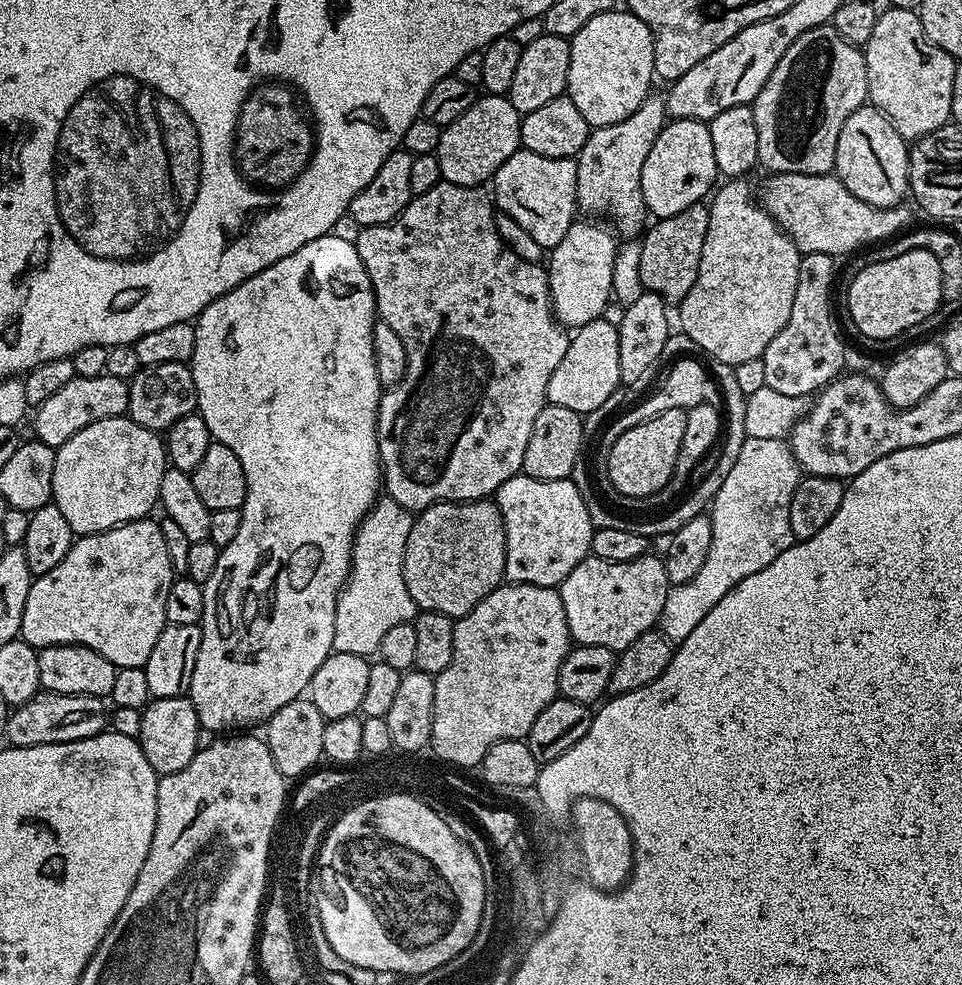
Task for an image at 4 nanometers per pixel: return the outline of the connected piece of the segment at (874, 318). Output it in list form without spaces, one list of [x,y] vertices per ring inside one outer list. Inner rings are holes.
[[[906,250],[898,258],[866,266],[847,284],[846,307],[859,331],[867,338],[889,340],[910,326],[931,321],[931,316],[942,308],[942,266],[930,250]]]

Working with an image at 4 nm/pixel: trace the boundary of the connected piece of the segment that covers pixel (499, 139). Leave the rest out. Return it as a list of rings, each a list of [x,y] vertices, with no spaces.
[[[484,94],[476,99],[470,110],[462,114],[462,118],[454,118],[454,122],[447,124],[440,133],[434,154],[438,158],[441,181],[467,188],[475,188],[491,181],[502,162],[521,151],[521,115],[521,112],[514,110],[507,95]]]

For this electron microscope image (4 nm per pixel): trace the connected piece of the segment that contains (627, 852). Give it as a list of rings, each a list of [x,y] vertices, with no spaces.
[[[582,798],[572,804],[570,819],[576,831],[576,840],[580,843],[579,859],[588,856],[588,865],[584,868],[592,868],[592,877],[587,879],[587,883],[593,888],[619,889],[632,875],[634,846],[626,818],[622,818],[622,814],[614,810],[610,802],[602,802],[598,798]]]

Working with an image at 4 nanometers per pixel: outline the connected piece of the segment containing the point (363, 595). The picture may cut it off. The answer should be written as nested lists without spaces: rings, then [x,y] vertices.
[[[386,494],[373,504],[352,544],[352,571],[340,592],[334,626],[335,651],[342,654],[358,654],[368,658],[379,653],[382,638],[393,626],[415,621],[418,609],[410,590],[406,590],[404,555],[406,538],[410,538],[413,513],[398,506]]]

